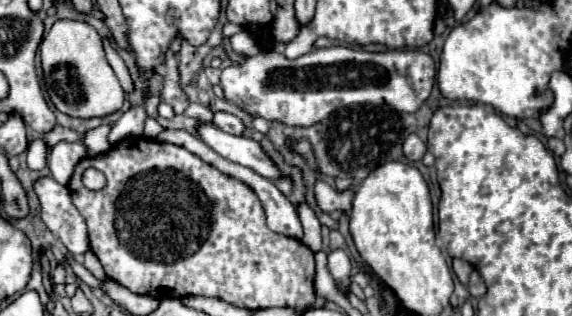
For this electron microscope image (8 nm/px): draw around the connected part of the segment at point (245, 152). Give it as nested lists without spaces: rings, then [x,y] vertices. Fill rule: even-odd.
[[[206,121],[198,123],[196,135],[198,135],[198,139],[202,139],[206,145],[210,145],[222,157],[254,169],[262,177],[276,179],[280,175],[278,167],[268,159],[268,155],[260,147],[260,143],[250,137],[230,135],[230,133],[218,129],[214,123],[206,123]]]

